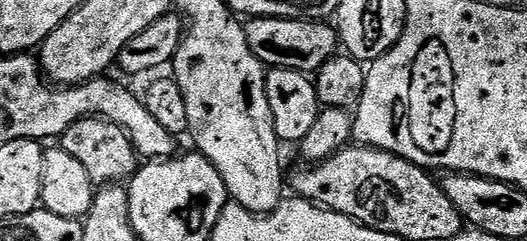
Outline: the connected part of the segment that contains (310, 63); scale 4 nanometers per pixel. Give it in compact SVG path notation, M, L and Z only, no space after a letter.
M254 16L244 24L250 50L268 68L289 68L315 74L338 52L338 33L324 20L290 20L287 16Z

